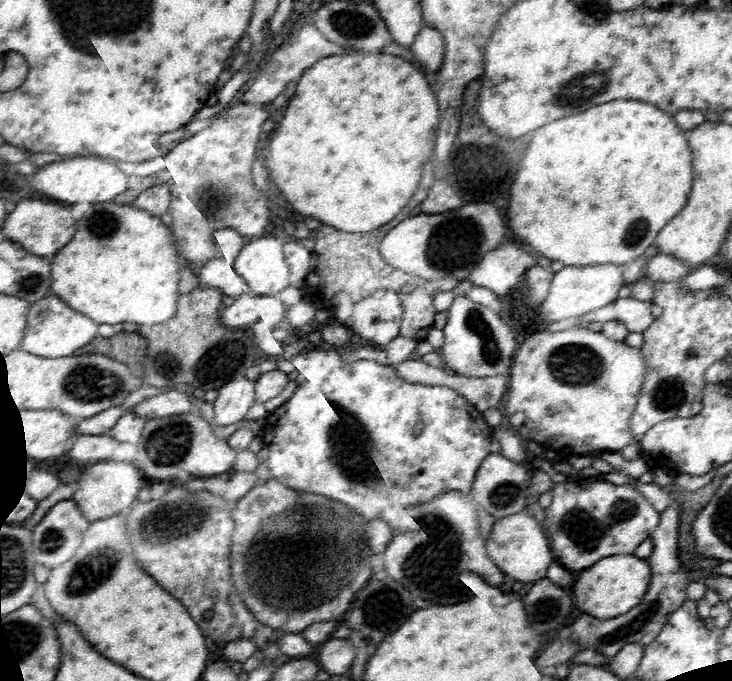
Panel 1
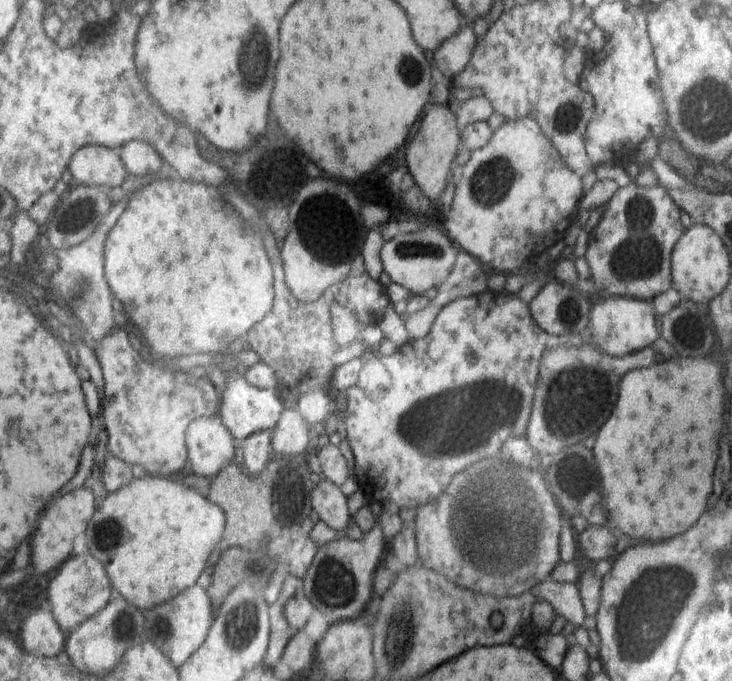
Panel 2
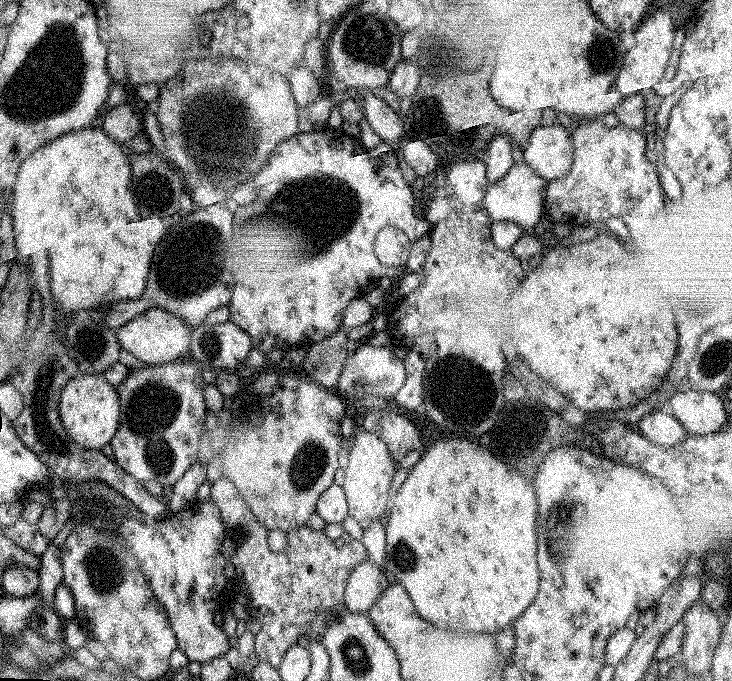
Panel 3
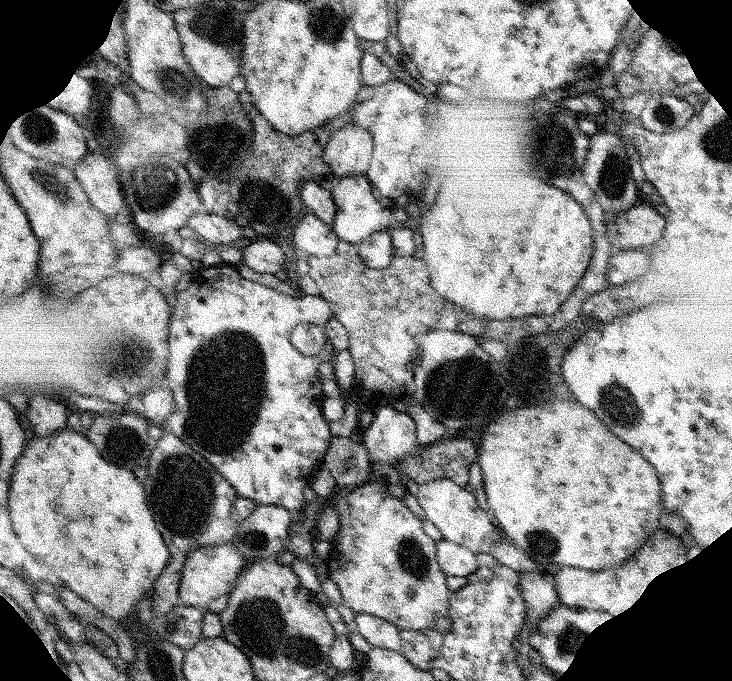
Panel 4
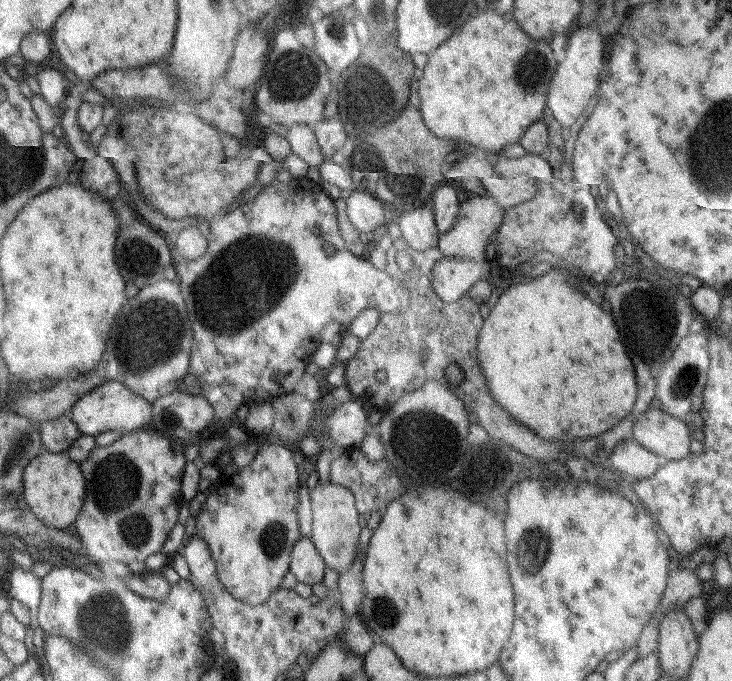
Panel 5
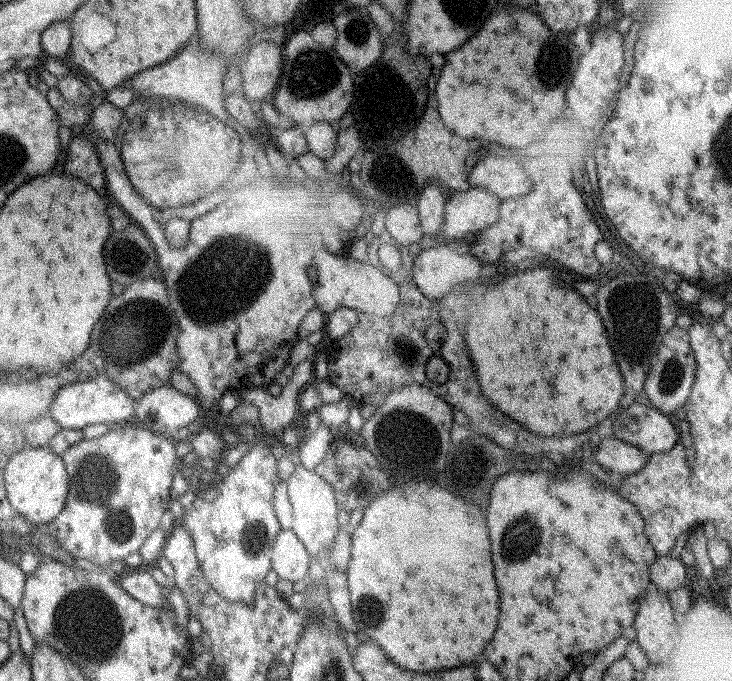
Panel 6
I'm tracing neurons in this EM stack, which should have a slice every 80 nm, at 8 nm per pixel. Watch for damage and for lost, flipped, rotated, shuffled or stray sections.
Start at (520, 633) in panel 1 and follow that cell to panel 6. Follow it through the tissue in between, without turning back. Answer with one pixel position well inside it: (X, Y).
(44, 256)

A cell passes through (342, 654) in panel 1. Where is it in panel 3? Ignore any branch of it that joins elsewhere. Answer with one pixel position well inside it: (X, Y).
(124, 123)

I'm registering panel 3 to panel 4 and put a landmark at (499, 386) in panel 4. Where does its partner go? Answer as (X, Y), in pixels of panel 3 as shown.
(490, 417)

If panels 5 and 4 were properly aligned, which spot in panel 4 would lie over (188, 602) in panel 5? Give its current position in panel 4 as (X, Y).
(392, 665)

